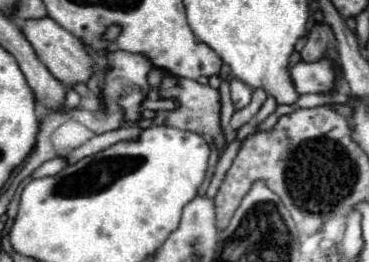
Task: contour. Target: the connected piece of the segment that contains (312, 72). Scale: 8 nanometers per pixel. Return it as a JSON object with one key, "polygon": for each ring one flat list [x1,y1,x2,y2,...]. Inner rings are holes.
{"polygon":[[318,60,314,64,298,62,290,70,290,78,298,94,326,94,334,88,334,70,328,60]]}

